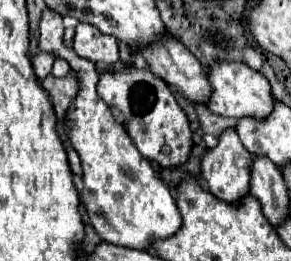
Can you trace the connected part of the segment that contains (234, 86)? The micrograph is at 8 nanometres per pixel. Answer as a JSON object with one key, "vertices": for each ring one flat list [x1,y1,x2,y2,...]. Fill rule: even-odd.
{"vertices":[[224,62,216,64,208,70,208,80,214,88,214,94,210,96,208,110,220,116,228,118,254,118,254,120,266,120,274,108,274,96,270,92,270,82,256,70,252,70,246,64,240,62]]}

